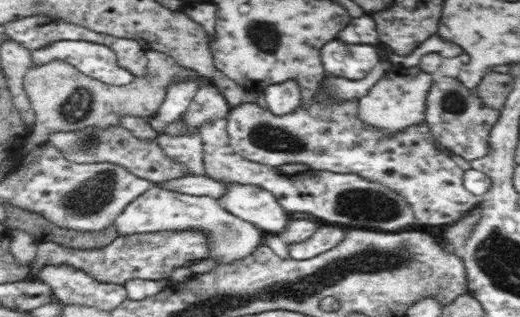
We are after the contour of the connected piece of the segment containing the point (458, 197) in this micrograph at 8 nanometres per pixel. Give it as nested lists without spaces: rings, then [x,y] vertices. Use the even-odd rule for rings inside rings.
[[[325,90],[317,92],[311,106],[301,106],[285,116],[275,116],[271,110],[261,110],[257,104],[231,108],[227,116],[227,136],[235,154],[255,164],[279,168],[283,164],[301,162],[315,172],[357,174],[365,180],[379,182],[411,204],[419,224],[455,224],[465,210],[477,208],[483,200],[463,186],[465,170],[437,148],[439,144],[435,144],[433,130],[427,124],[411,126],[405,132],[385,138],[375,128],[363,126],[355,100],[325,100]]]

